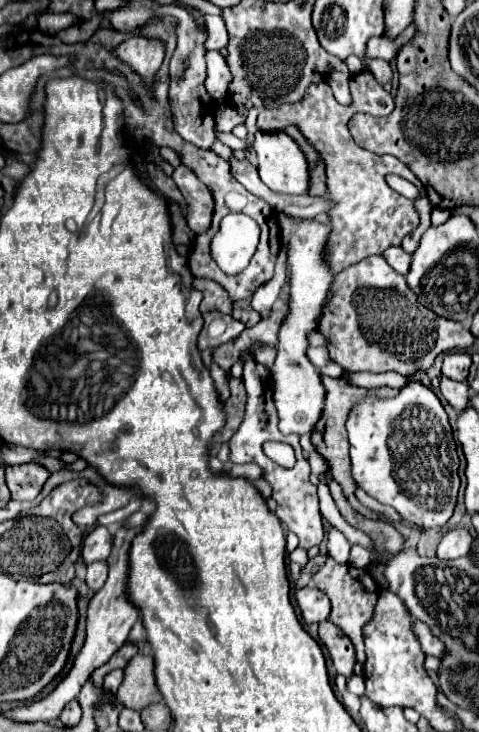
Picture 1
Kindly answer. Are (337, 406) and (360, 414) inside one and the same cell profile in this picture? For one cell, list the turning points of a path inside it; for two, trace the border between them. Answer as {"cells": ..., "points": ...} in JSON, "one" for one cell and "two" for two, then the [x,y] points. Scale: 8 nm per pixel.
{"cells":"two","points":[[357,487],[351,473],[349,461],[349,442],[346,430],[349,411],[366,396],[393,398],[400,393],[400,390]]}

